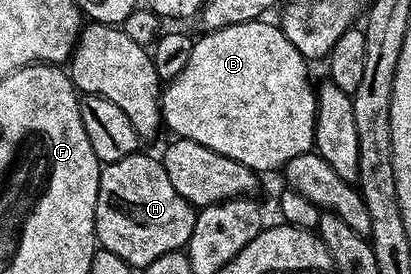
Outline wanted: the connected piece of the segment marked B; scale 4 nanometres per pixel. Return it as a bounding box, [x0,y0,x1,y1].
[162,20,318,172]

